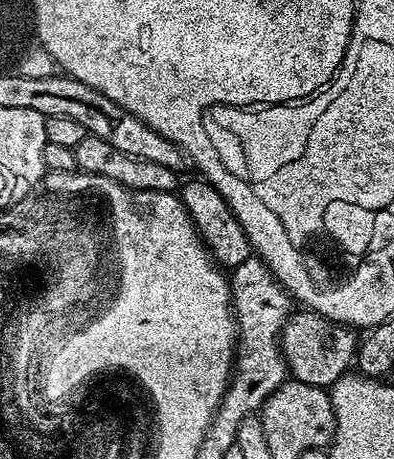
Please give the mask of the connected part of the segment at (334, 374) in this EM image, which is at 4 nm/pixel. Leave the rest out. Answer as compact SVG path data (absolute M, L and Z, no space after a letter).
M301 309L293 313L280 333L280 351L284 354L289 375L302 384L331 388L339 378L349 373L355 363L358 349L356 334L355 329L343 326L341 322L332 322L312 310Z

